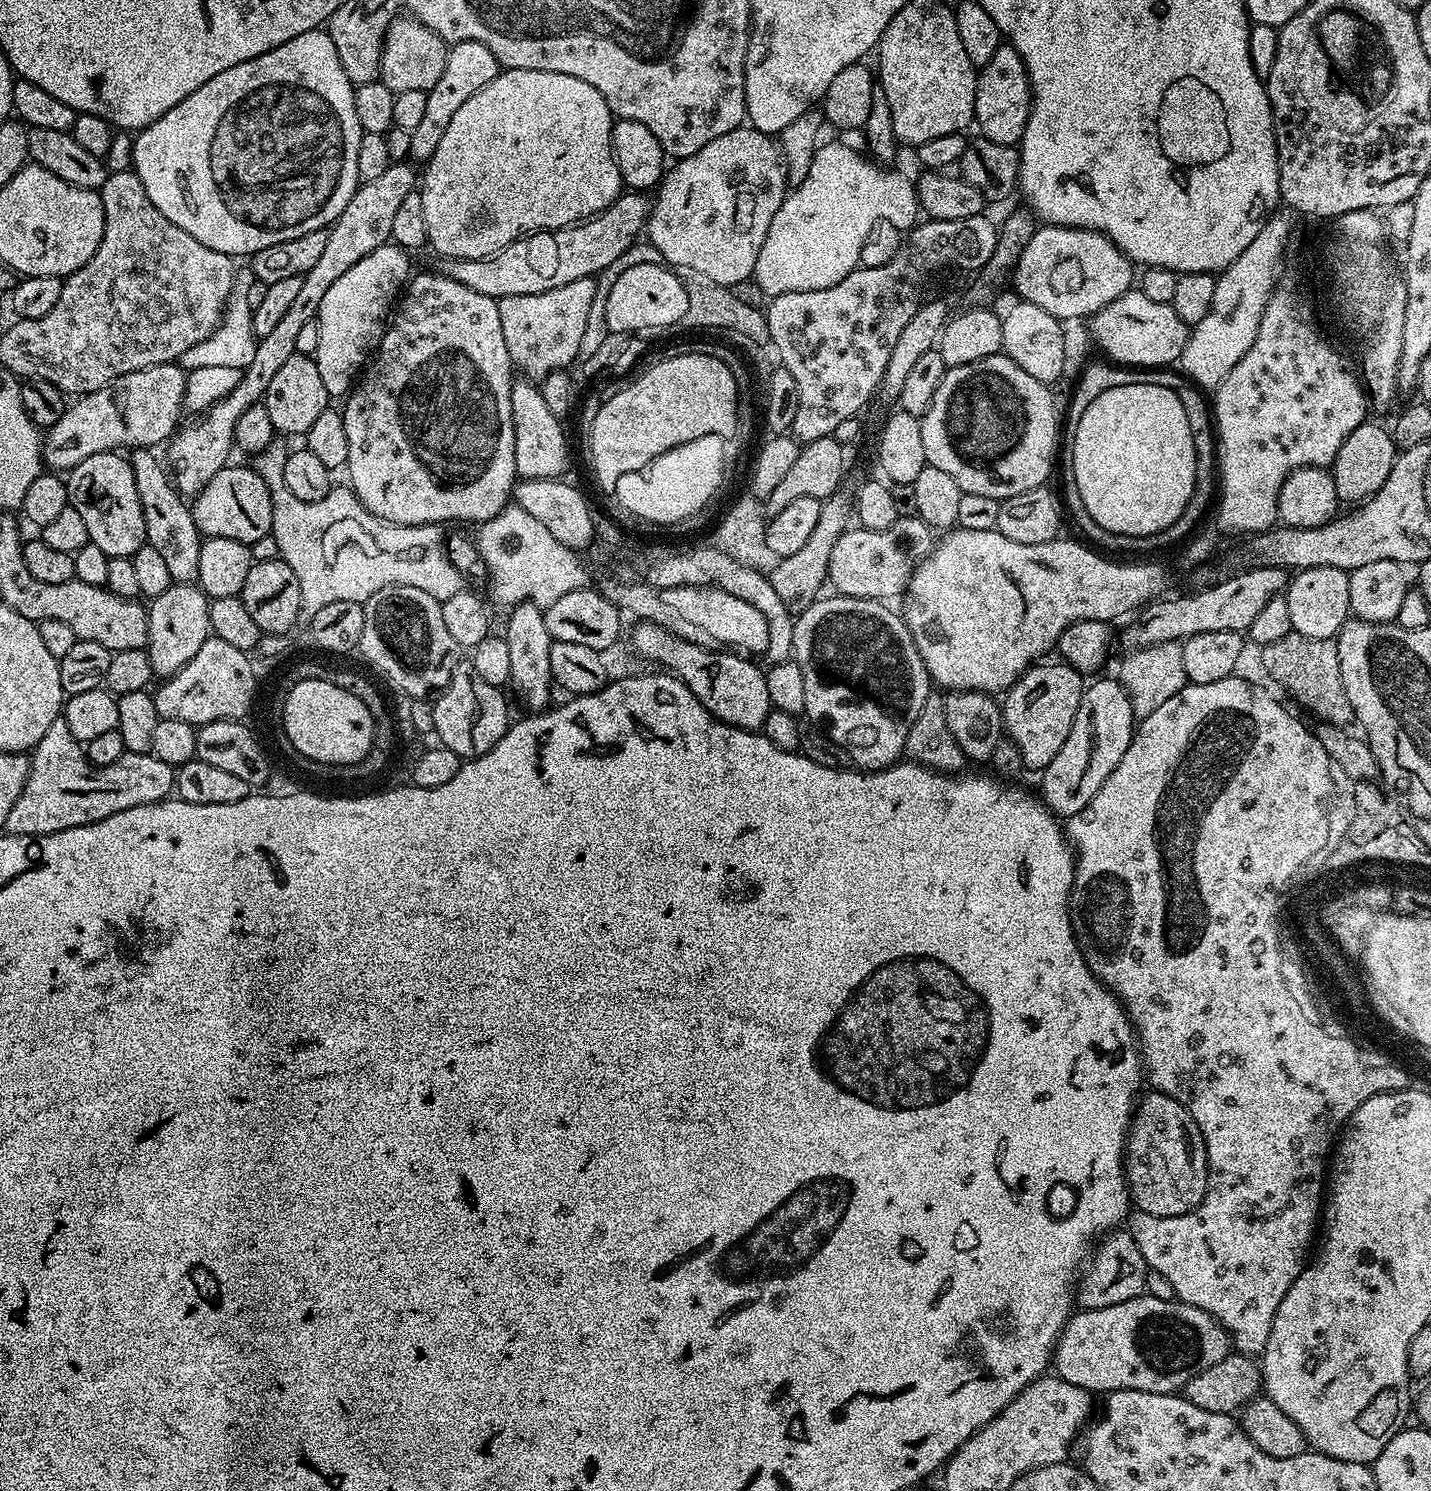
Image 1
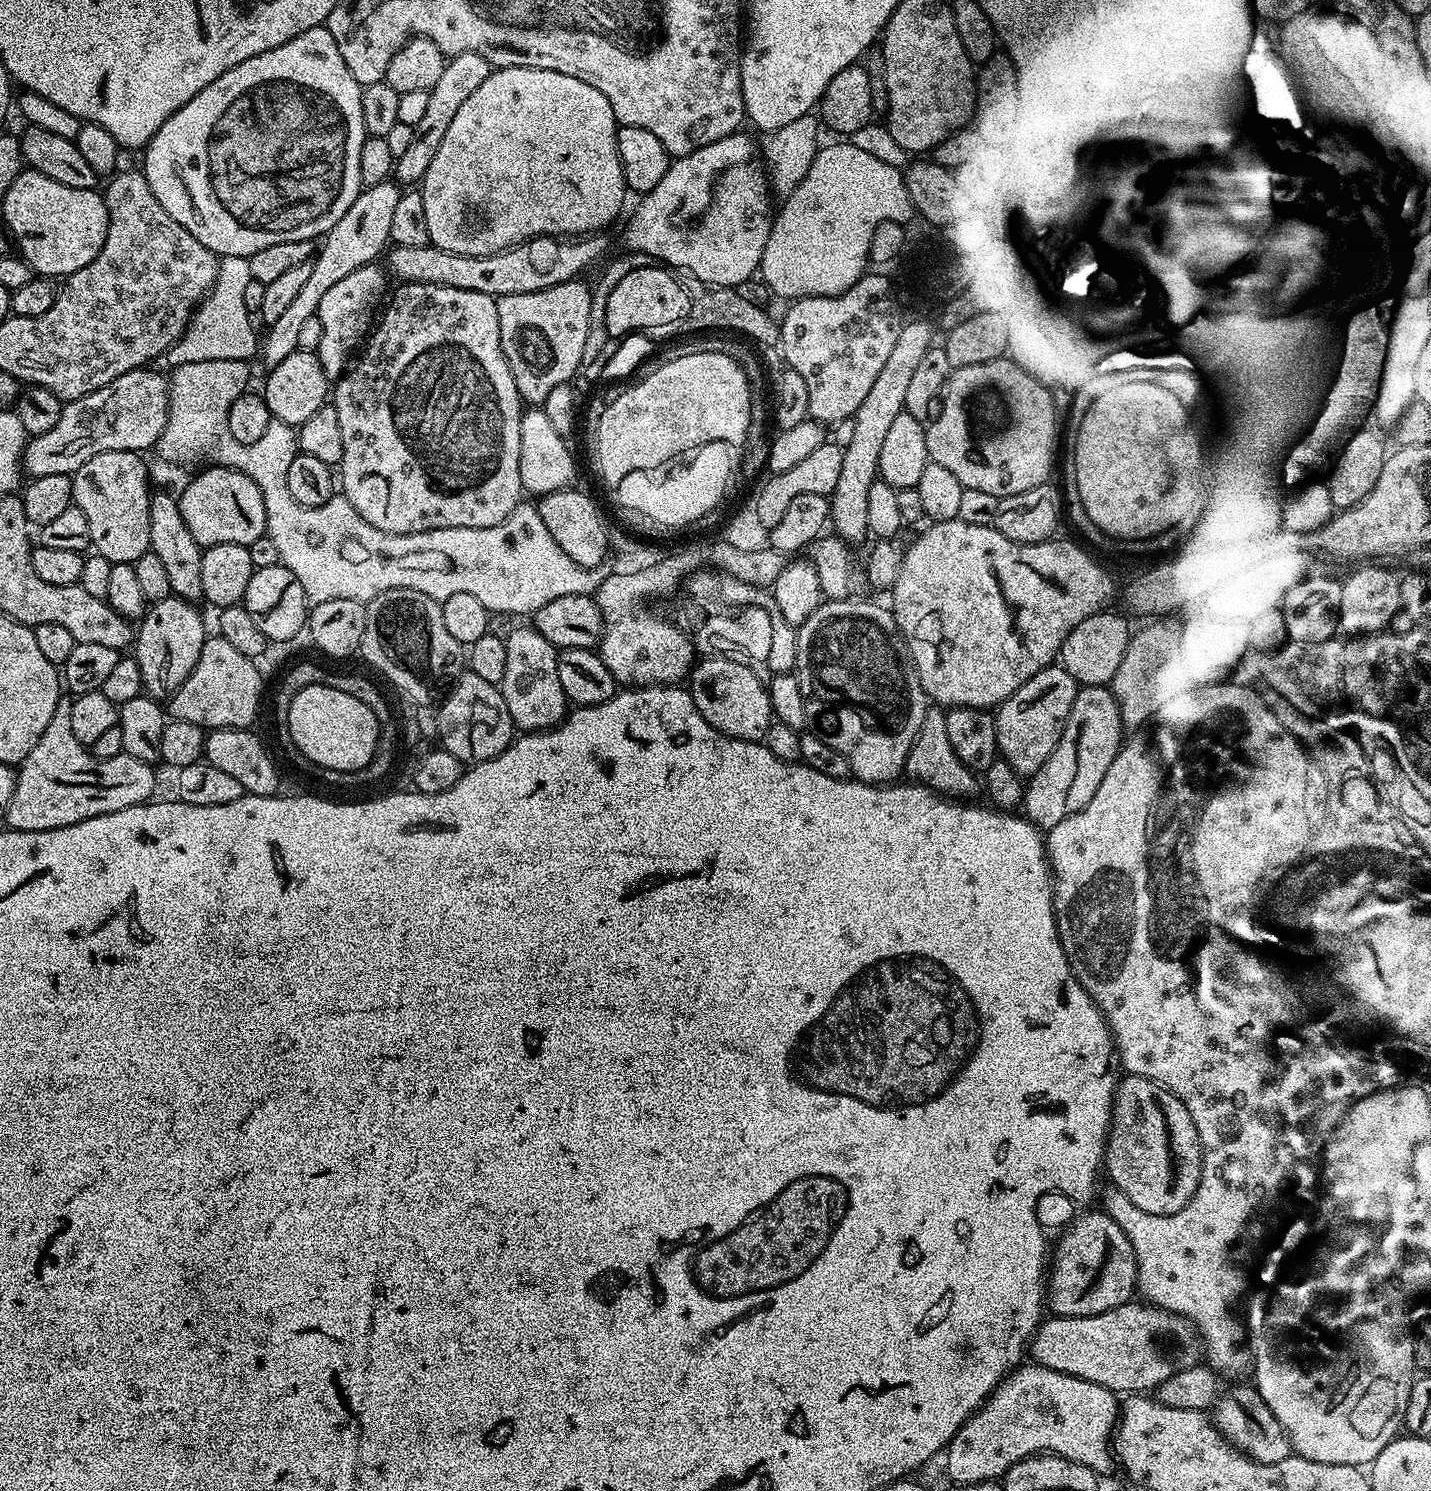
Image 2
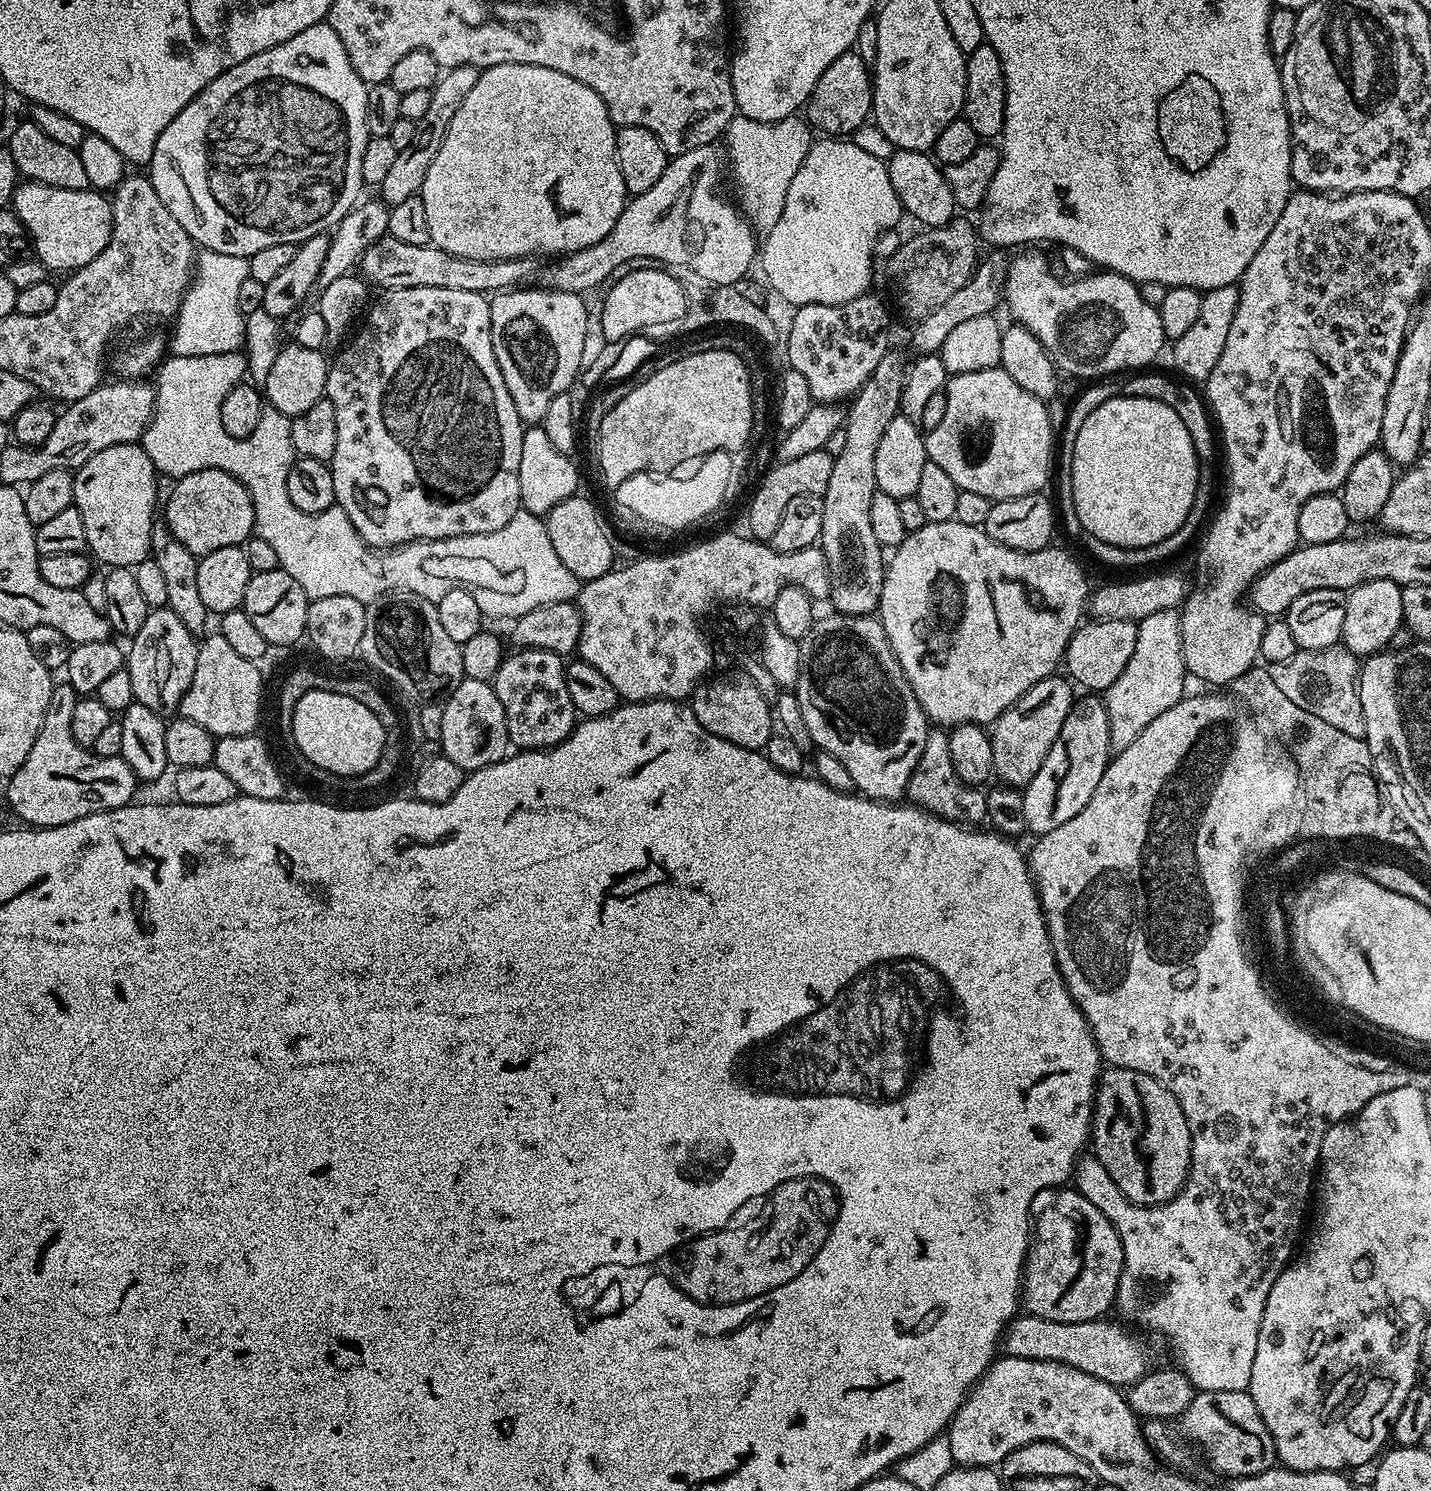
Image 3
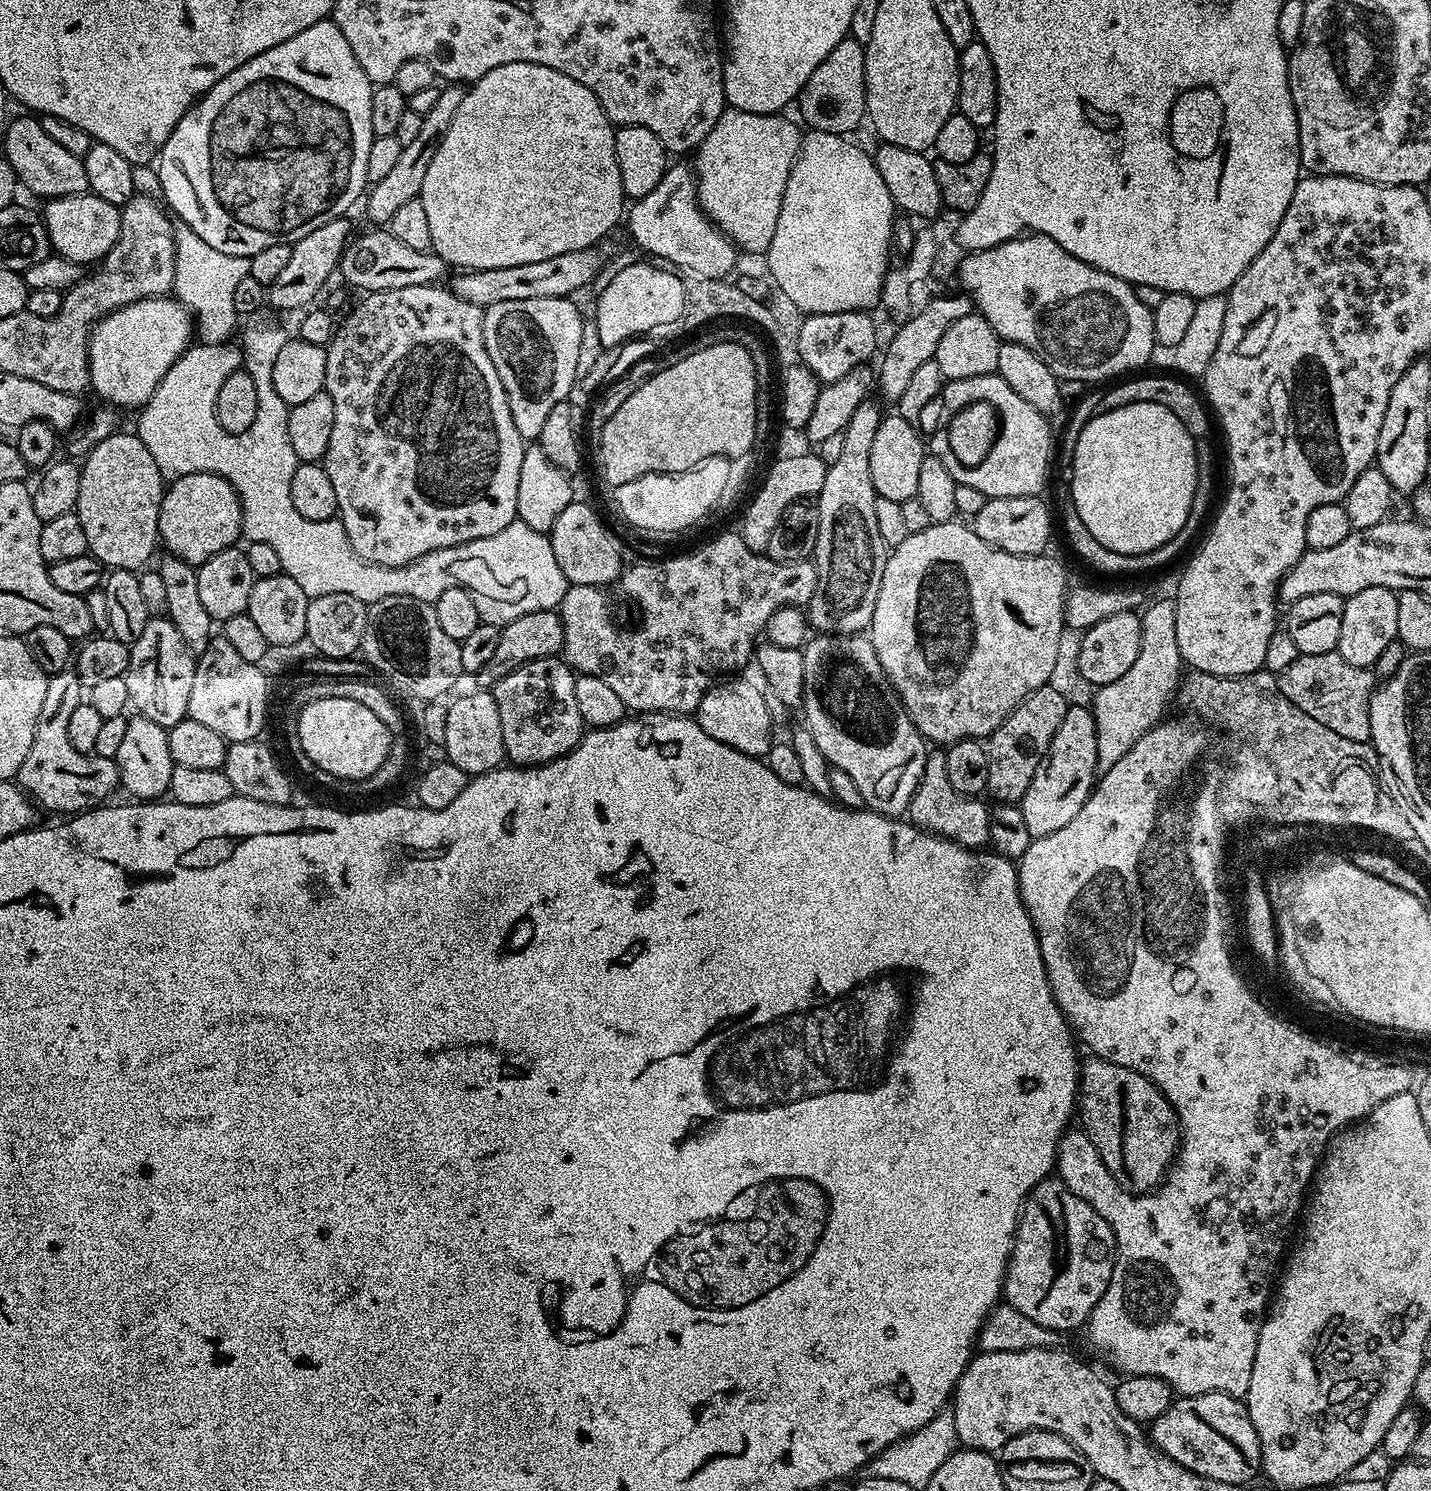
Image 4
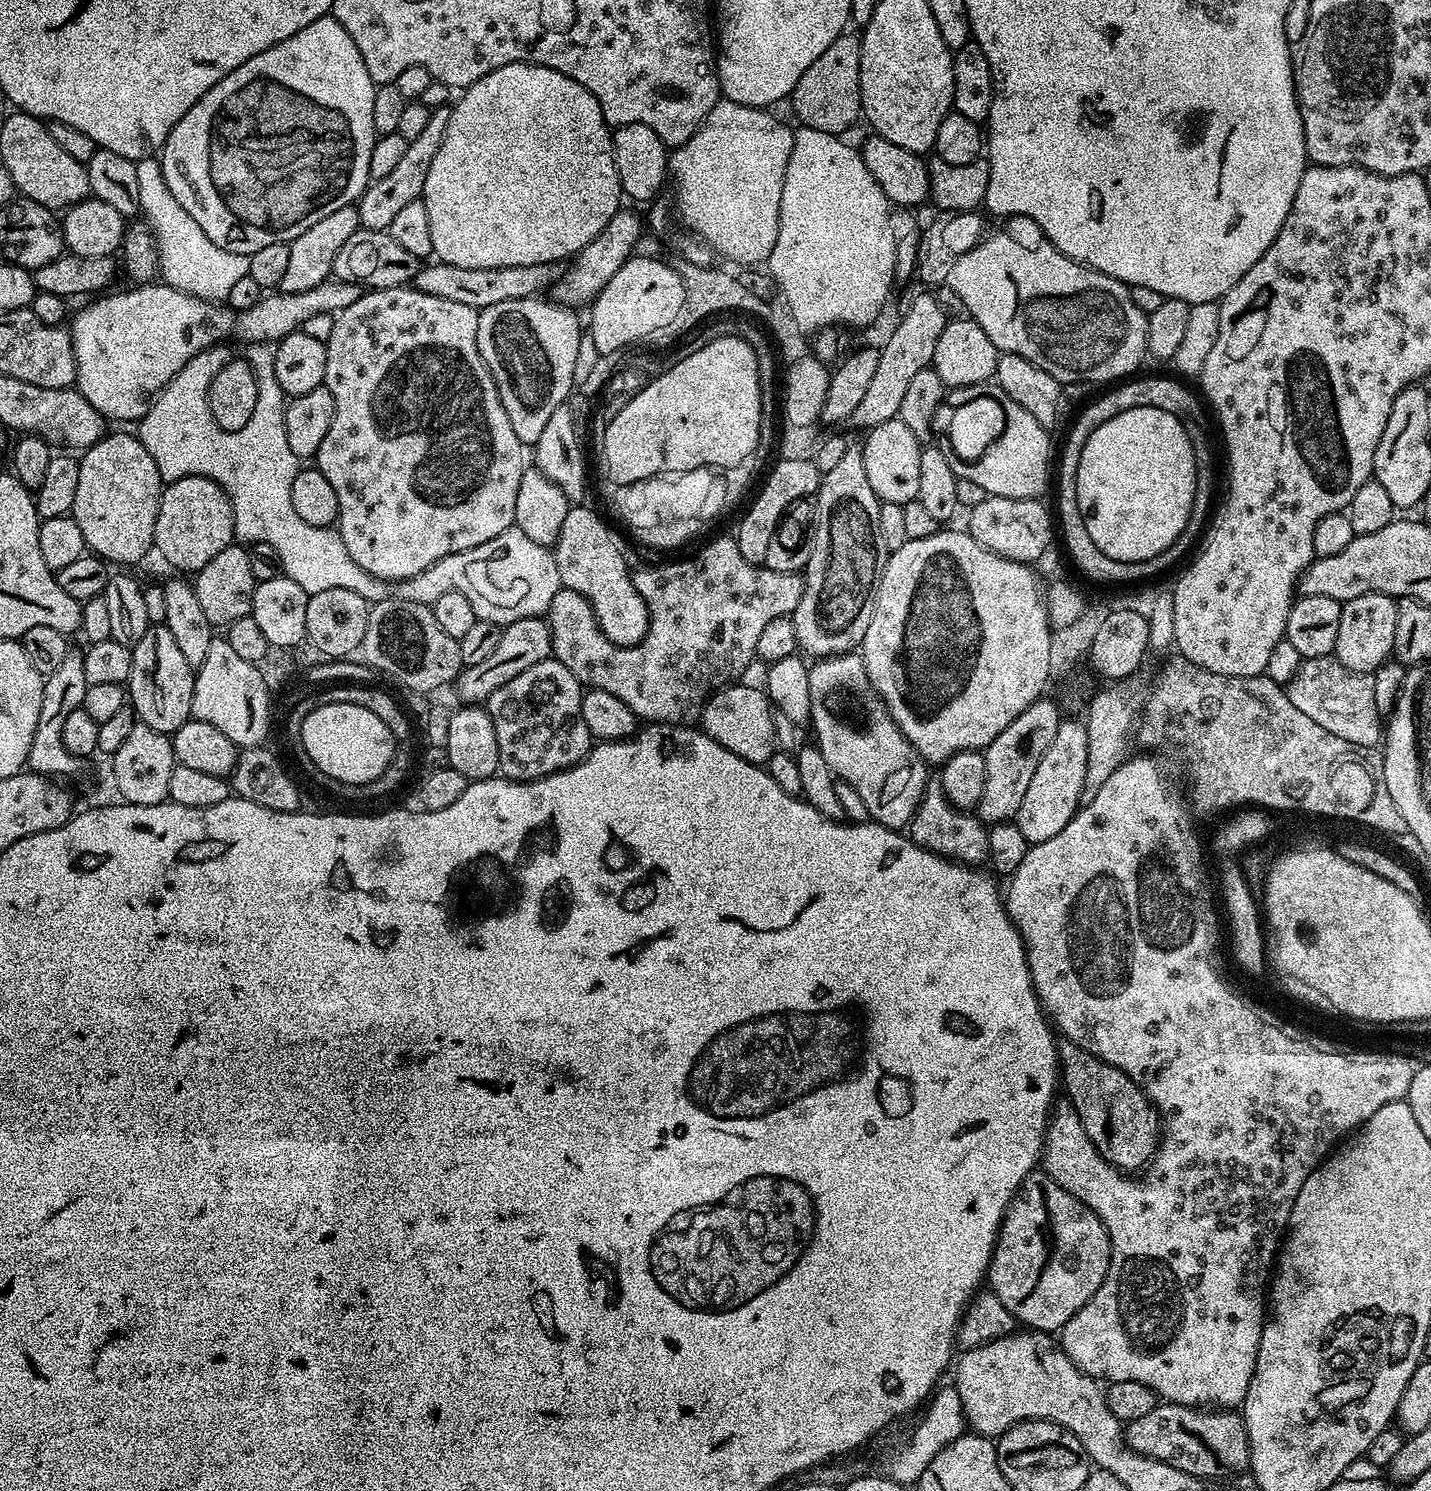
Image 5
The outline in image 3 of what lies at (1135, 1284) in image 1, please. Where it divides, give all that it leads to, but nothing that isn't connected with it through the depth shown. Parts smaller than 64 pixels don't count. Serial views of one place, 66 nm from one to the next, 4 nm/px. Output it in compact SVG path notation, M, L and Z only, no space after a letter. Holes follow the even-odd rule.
M1077 1192L1075 1196L1060 1196L1060 1204L1056 1204L1056 1208L1052 1208L1052 1212L1048 1212L1048 1216L1044 1216L1044 1220L1040 1220L1040 1229L1031 1233L1028 1256L1024 1260L1023 1307L1031 1315L1046 1318L1050 1322L1090 1322L1091 1320L1099 1320L1107 1313L1104 1312L1107 1308L1111 1309L1115 1305L1116 1291L1118 1290L1118 1282L1122 1278L1123 1265L1124 1251L1122 1250L1122 1242L1118 1238L1114 1226L1106 1218L1106 1214L1102 1214L1102 1210L1098 1210L1098 1206L1094 1206L1094 1202L1090 1202L1081 1192Z

